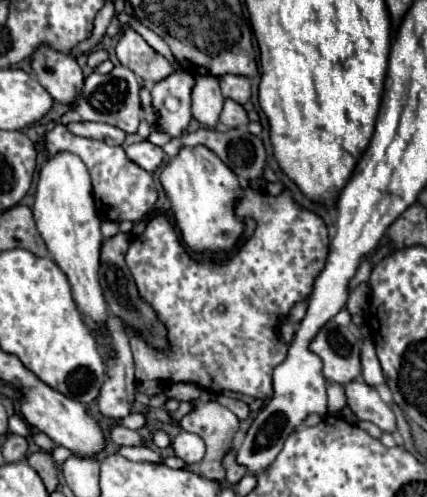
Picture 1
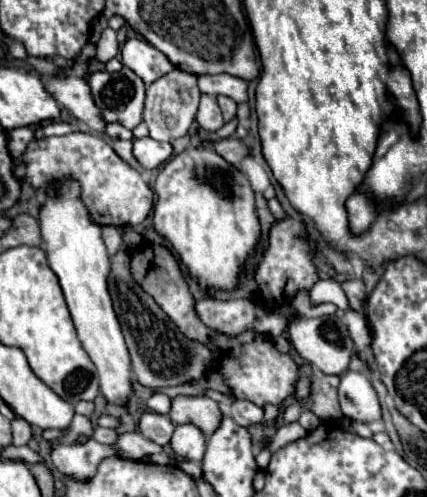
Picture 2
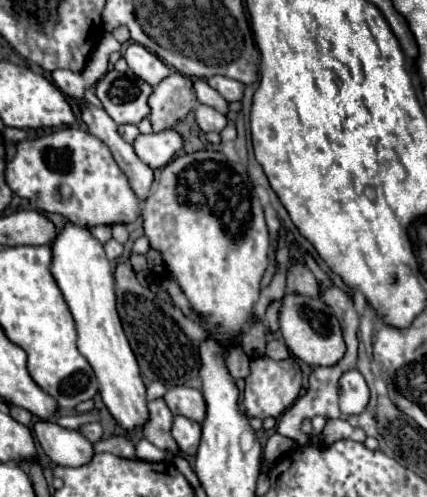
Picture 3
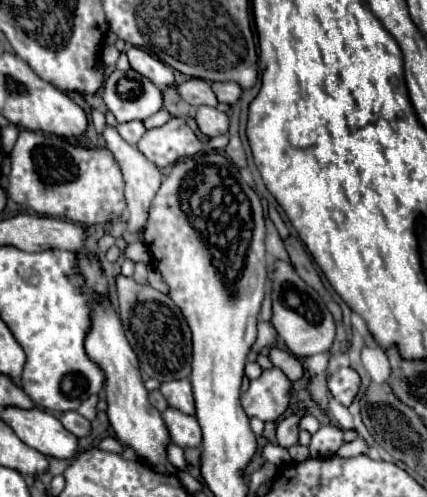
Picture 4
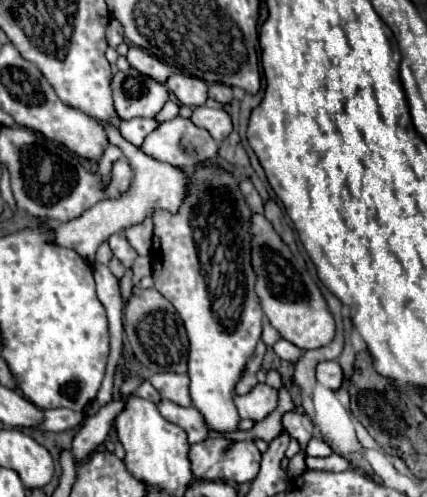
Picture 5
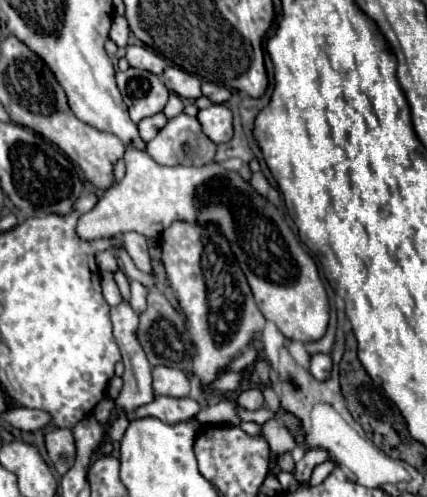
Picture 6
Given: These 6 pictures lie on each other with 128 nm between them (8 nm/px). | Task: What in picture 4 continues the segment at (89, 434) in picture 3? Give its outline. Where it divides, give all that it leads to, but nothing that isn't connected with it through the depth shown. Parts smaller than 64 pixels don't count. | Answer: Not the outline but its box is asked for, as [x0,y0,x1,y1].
[60,410,90,436]

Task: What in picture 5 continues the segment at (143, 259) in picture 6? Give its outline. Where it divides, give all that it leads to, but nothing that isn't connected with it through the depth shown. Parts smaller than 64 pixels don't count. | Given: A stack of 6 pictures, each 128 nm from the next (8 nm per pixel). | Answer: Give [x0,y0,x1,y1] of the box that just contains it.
[124,220,152,254]

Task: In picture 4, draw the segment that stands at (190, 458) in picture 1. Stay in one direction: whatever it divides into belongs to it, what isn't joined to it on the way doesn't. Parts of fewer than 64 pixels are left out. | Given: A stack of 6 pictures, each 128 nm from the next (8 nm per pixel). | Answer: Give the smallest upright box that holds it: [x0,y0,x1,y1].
[162,408,202,448]

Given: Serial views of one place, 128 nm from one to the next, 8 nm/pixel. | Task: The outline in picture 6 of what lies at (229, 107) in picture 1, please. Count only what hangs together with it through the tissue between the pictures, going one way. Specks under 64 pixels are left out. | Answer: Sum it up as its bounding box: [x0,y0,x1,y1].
[164,66,202,98]

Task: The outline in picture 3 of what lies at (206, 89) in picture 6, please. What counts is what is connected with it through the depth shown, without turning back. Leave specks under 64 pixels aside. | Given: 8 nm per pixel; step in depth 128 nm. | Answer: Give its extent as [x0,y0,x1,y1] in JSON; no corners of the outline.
[208,76,244,102]

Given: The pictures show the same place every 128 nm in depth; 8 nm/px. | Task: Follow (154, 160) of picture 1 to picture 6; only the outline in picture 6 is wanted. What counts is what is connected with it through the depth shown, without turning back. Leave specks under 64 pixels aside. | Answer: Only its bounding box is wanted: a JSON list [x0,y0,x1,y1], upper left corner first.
[146,112,216,166]

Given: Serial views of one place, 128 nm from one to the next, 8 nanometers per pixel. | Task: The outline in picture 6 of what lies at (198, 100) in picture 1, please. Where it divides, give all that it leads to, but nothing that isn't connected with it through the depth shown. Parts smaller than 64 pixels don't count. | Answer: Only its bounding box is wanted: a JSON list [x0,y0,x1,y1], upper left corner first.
[198,104,232,142]

